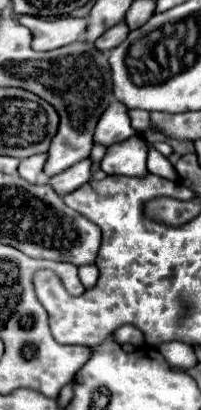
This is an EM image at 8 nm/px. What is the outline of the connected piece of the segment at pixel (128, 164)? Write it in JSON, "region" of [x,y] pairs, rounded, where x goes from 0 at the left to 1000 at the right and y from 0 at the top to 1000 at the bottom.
{"region":[[[657,329],[627,344],[557,354],[517,388],[498,393],[498,412],[527,427],[716,427],[736,383],[736,349],[697,329]]]}

